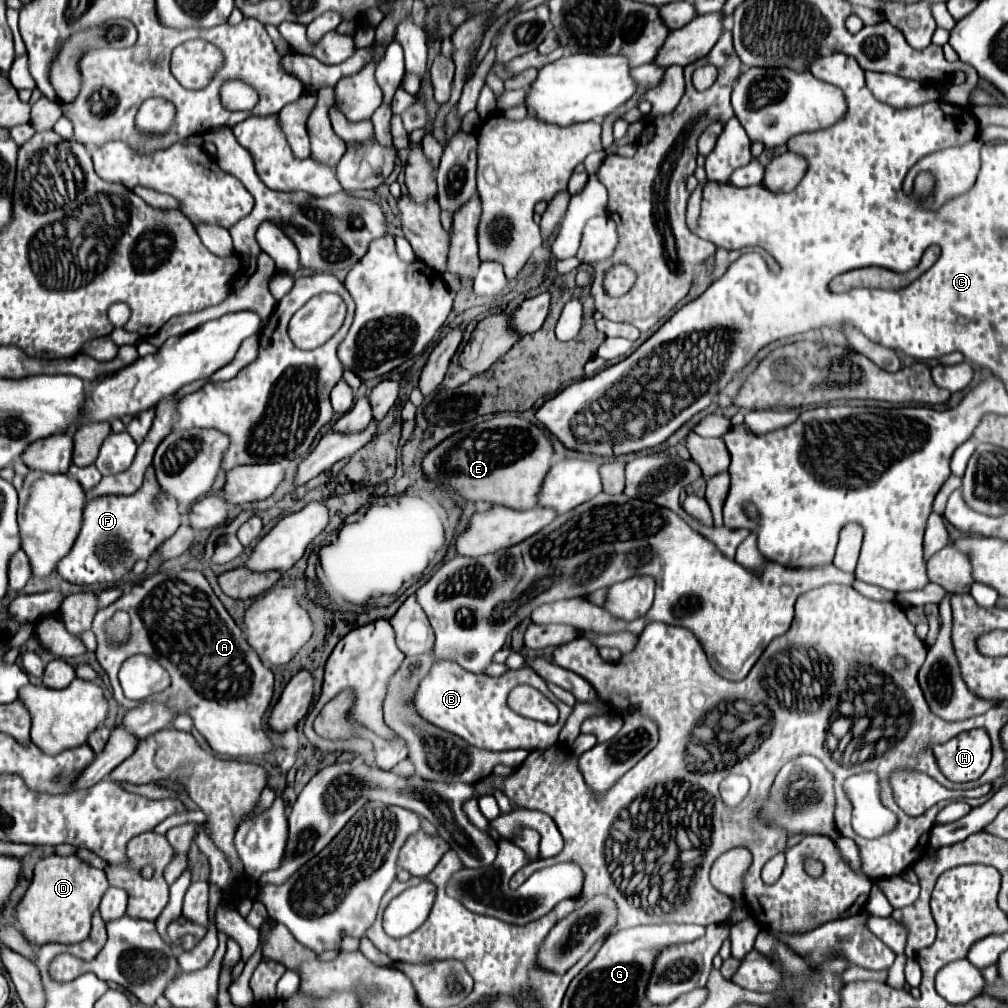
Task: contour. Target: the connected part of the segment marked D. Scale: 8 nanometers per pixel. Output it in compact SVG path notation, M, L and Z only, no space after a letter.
M51 854L35 864L33 880L15 908L17 928L31 946L49 942L77 944L91 932L91 914L99 908L103 892L109 888L105 872L89 866L79 856Z

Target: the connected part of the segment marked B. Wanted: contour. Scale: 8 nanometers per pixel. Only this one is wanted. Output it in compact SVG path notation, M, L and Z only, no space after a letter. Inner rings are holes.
M441 660L441 662L435 662L435 666L431 666L427 676L419 682L419 686L415 690L413 706L415 706L415 712L419 714L419 718L423 718L425 722L431 722L433 726L437 726L445 732L451 732L451 734L463 738L465 742L469 742L475 748L483 748L483 750L523 748L527 752L547 750L547 748L555 746L565 720L573 712L573 708L569 708L565 702L555 698L553 692L549 692L545 680L527 666L523 666L519 670L509 670L507 674L495 678L495 676L467 672L451 660ZM519 684L529 684L529 686L537 688L541 694L547 694L547 698L551 702L555 702L555 706L561 712L559 722L549 726L549 724L529 720L529 718L513 712L507 704L507 696L509 696L509 690Z

